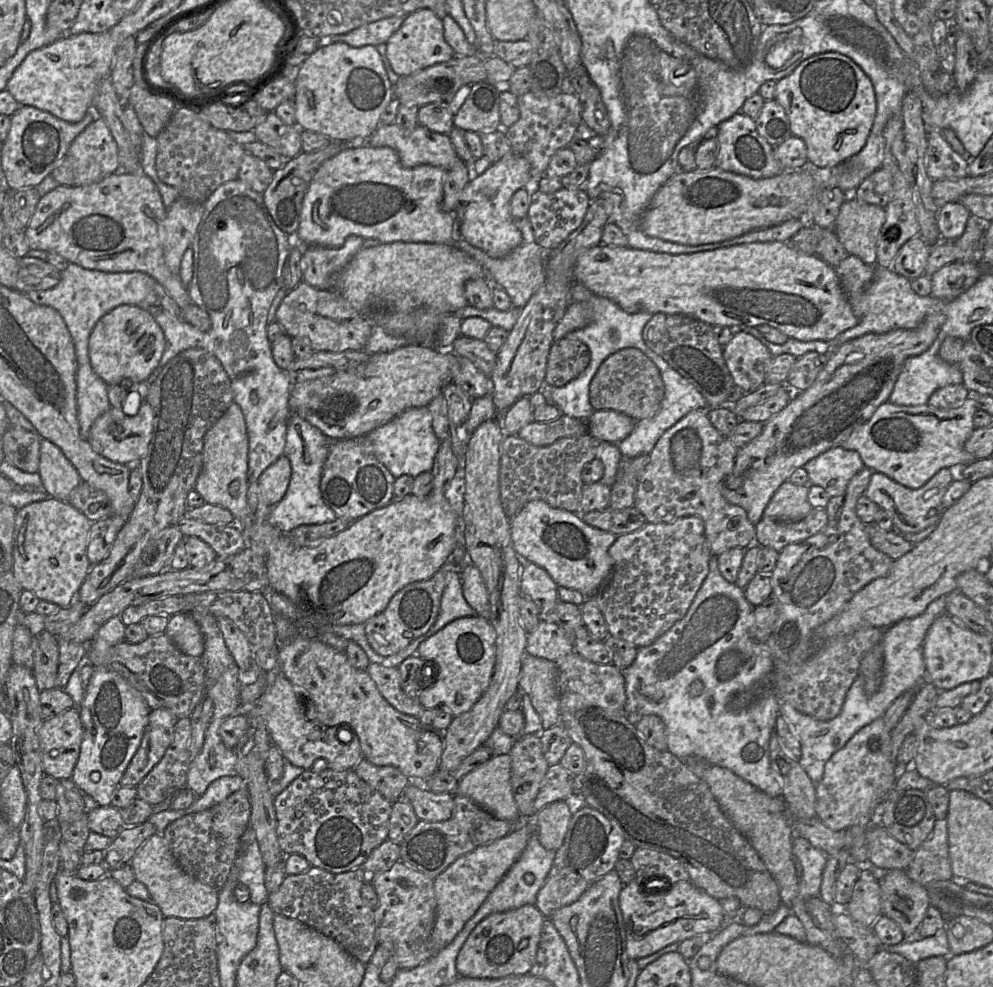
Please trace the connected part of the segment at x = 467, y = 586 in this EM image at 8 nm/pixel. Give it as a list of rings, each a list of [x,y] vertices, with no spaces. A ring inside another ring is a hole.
[[[467,562],[460,570],[462,592],[471,608],[477,615],[489,620],[489,595],[480,571]]]

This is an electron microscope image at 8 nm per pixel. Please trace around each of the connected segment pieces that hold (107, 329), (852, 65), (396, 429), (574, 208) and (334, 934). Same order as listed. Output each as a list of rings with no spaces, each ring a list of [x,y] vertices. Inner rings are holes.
[[[123,304],[112,309],[94,326],[88,342],[90,364],[94,372],[108,385],[130,379],[133,382],[147,381],[158,366],[166,348],[164,331],[145,308]]]
[[[835,51],[805,59],[789,75],[778,80],[775,100],[789,118],[791,134],[804,140],[808,164],[815,170],[831,170],[859,153],[866,144],[877,111],[876,95],[870,78],[851,58]]]
[[[427,406],[407,409],[364,437],[365,450],[373,454],[395,479],[401,475],[415,478],[423,472],[431,472],[441,445],[433,429],[432,413]]]
[[[562,187],[554,193],[532,190],[528,218],[531,221],[536,242],[545,250],[558,246],[582,224],[591,201],[583,187]]]
[[[311,866],[306,872],[286,875],[276,892],[268,895],[267,903],[274,914],[297,919],[335,939],[348,953],[361,962],[370,962],[377,946],[374,909],[363,899],[361,888],[369,879],[362,867],[333,873]]]

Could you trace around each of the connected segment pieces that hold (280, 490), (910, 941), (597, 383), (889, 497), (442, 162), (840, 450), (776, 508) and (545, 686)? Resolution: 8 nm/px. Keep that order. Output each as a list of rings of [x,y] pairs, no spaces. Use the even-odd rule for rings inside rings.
[[[283,454],[260,475],[257,482],[270,508],[284,498],[290,484],[291,473],[290,461]]]
[[[946,927],[938,930],[933,936],[907,938],[905,941],[889,946],[882,946],[890,952],[897,953],[914,963],[934,956],[950,956]]]
[[[628,347],[610,355],[600,366],[590,384],[594,410],[614,410],[636,421],[655,415],[665,396],[665,386],[657,365],[641,350]]]
[[[950,466],[940,469],[922,487],[912,489],[895,481],[884,473],[873,471],[864,494],[878,506],[887,510],[893,520],[894,531],[899,533],[920,532],[930,525],[937,524],[944,512],[943,496],[956,476],[961,476],[964,466]]]
[[[395,123],[380,124],[366,143],[372,147],[388,146],[394,149],[404,167],[428,164],[448,170],[459,158],[448,134],[434,132],[422,125],[417,125],[413,130],[407,130]]]
[[[842,446],[832,447],[804,465],[809,484],[823,487],[831,497],[841,495],[851,478],[865,465],[860,454]]]
[[[783,482],[773,494],[763,516],[784,522],[804,519],[812,509],[808,500],[809,485]]]
[[[525,653],[519,675],[519,689],[526,693],[542,721],[543,729],[560,723],[560,702],[555,662]]]

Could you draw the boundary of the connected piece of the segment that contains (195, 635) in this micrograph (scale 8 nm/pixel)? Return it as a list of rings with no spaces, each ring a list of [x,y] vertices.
[[[190,613],[172,615],[165,633],[181,652],[201,658],[204,652],[204,637]]]

